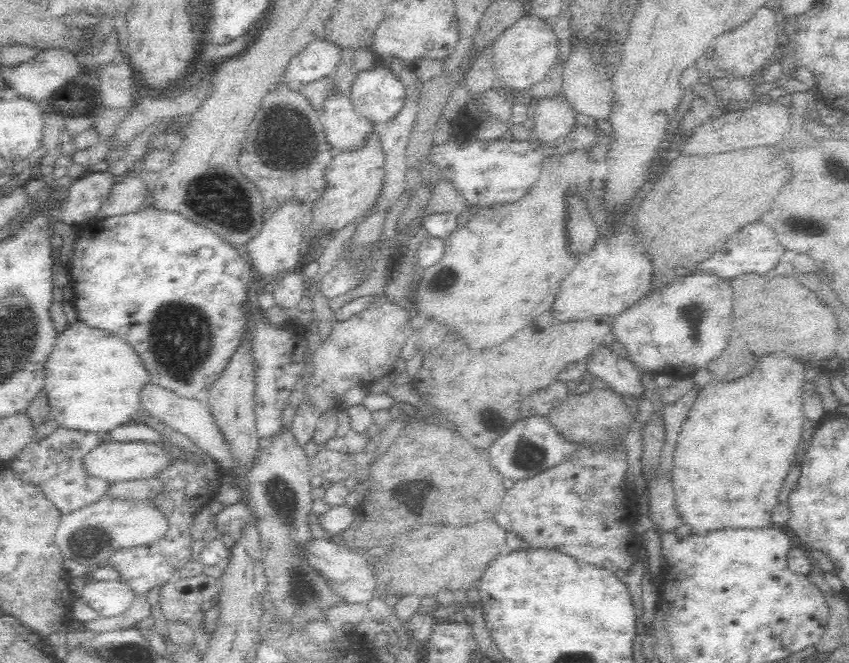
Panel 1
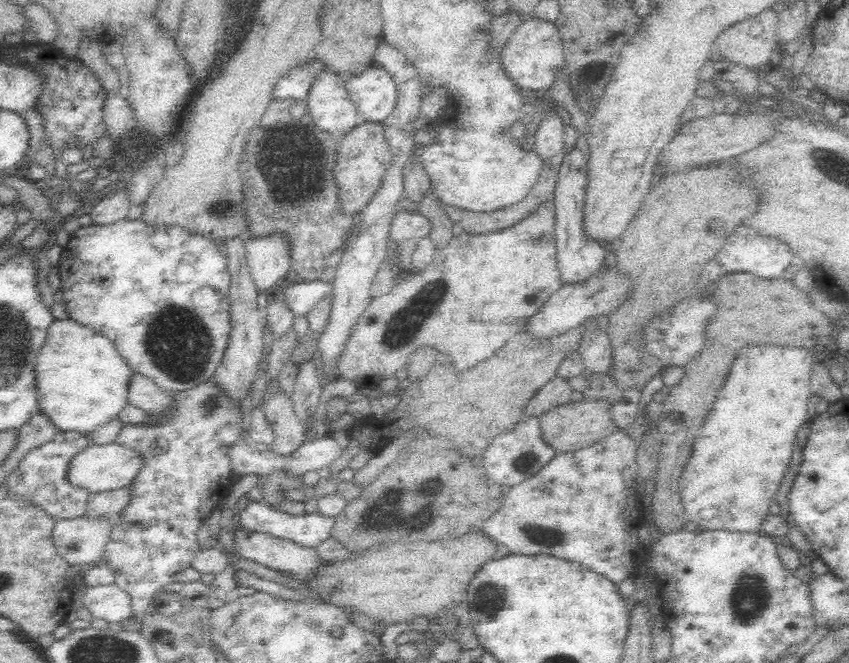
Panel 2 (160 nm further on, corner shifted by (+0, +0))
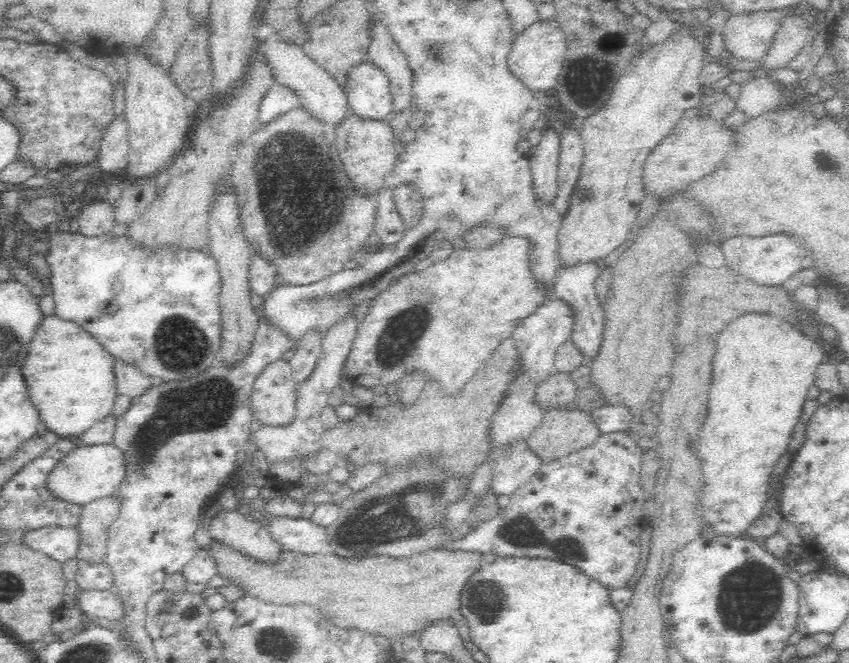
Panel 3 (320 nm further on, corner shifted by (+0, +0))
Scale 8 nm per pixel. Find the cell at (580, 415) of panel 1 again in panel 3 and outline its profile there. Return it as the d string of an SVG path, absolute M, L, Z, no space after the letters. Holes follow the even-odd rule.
M565 407L551 408L542 410L540 424L532 430L532 434L528 435L527 442L534 452L548 461L591 446L602 433L592 408L580 407L574 410L568 410Z

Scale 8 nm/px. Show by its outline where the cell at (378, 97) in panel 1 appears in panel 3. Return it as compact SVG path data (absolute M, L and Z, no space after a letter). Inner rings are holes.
M374 63L355 66L345 82L348 104L356 116L388 121L392 113L392 92L388 75Z

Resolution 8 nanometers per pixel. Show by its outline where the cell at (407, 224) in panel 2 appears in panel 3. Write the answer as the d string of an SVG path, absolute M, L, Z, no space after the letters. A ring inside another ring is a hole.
M382 188L382 192L377 194L379 205L375 213L375 235L383 245L397 244L408 232L408 223L404 222L402 215L398 213L392 192L392 189Z

